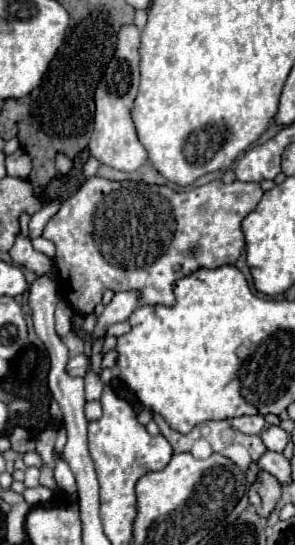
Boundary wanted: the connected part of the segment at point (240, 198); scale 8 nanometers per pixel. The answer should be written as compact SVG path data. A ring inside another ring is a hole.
M87 178L85 184L61 204L59 212L47 222L43 238L51 240L57 248L57 278L63 298L81 314L91 314L95 304L101 302L105 290L125 292L139 290L139 306L145 304L175 304L173 284L197 272L199 268L219 268L219 264L235 264L245 248L245 238L241 230L243 218L253 212L263 196L263 190L257 182L239 182L225 184L213 180L199 188L187 192L173 192L167 186L149 186L143 182L111 182L105 178ZM95 274L97 286L83 288L81 282L85 276Z

